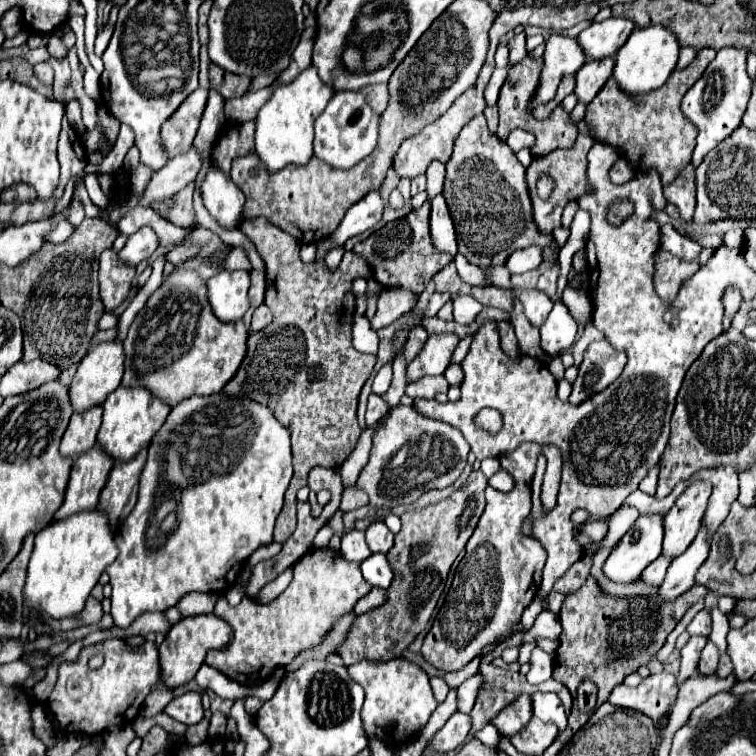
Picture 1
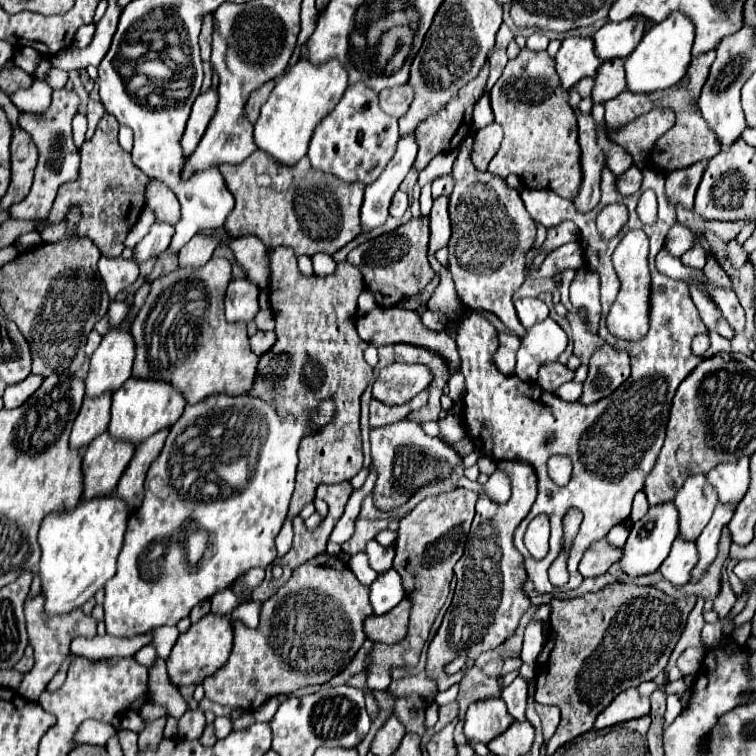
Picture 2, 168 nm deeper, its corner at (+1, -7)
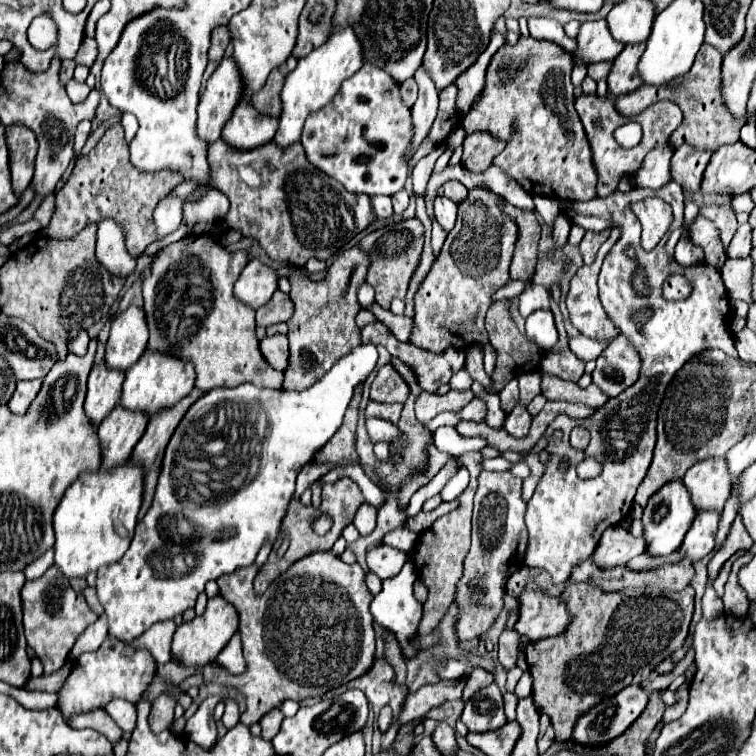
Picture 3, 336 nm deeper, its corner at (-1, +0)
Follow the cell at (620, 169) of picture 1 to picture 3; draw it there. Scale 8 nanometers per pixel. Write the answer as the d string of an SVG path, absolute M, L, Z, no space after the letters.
M669 144L653 148L645 160L639 172L635 174L635 184L639 188L653 188L659 190L665 184L671 182L671 156L673 148Z

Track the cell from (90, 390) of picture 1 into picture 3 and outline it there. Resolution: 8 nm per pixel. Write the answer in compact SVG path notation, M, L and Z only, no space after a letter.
M129 306L125 312L119 312L113 322L111 322L111 334L109 334L109 342L107 342L107 352L105 352L105 360L109 368L115 370L127 370L131 368L141 354L147 348L147 322L145 322L145 312L139 306Z

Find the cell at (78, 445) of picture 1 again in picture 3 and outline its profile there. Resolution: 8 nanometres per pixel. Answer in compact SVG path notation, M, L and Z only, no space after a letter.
M105 362L95 364L89 382L87 382L87 400L85 400L85 412L91 418L95 426L101 424L101 420L111 412L121 396L123 390L123 376L121 370L111 370L105 366Z

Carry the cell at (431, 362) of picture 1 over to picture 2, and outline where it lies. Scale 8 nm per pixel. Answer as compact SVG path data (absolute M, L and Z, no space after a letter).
M393 363L379 371L379 377L373 385L373 397L387 405L403 405L423 391L431 379L433 373L427 365Z

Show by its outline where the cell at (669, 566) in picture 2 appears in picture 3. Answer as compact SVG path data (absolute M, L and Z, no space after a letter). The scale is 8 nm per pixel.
M703 510L697 514L691 530L687 532L679 552L685 556L685 562L699 560L707 556L715 548L715 534L719 530L721 512L717 510Z

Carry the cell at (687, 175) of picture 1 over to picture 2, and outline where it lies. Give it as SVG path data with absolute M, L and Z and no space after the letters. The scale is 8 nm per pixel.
M699 161L695 165L685 167L685 169L677 169L677 171L667 173L665 191L667 191L669 203L681 205L685 209L693 209L695 191L697 191L697 185L701 181L705 165L707 165L707 161Z

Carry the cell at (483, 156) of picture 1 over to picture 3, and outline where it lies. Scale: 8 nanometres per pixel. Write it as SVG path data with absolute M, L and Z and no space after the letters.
M483 188L471 190L467 200L459 204L457 224L447 234L447 240L439 256L435 258L431 270L427 272L425 280L421 282L415 294L415 316L413 316L413 330L409 342L435 354L445 352L449 346L463 350L469 348L471 344L485 344L487 342L485 314L493 302L491 296L509 282L509 264L511 264L515 240L517 240L517 226L507 214L503 214L499 206L499 196Z

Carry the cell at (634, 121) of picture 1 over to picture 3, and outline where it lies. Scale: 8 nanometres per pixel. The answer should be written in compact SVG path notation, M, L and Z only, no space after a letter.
M703 44L703 48L699 50L699 56L695 58L695 64L691 66L691 72L687 72L687 76L681 76L679 80L671 80L671 84L663 84L663 88L643 84L641 88L637 88L625 96L619 96L615 100L615 106L623 116L629 118L633 114L643 112L647 106L651 106L657 100L671 100L683 112L683 124L673 132L673 136L669 140L671 146L677 148L681 144L691 144L699 150L715 152L717 148L721 148L725 144L735 144L735 142L739 142L739 130L747 124L749 114L745 114L743 118L735 118L735 116L731 116L727 104L723 104L721 62L723 62L721 52L709 44Z

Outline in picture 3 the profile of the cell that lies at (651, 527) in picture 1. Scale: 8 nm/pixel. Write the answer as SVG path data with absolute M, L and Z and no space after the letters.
M673 480L667 486L659 488L659 492L655 492L655 496L649 498L647 508L643 512L647 554L651 554L651 556L667 556L667 554L675 552L681 546L681 542L683 542L687 530L691 528L695 516L697 516L697 508L691 502L691 494L687 492L683 480Z

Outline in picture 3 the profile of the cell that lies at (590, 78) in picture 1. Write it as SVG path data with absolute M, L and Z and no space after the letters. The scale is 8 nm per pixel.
M645 44L625 46L625 50L613 60L613 68L607 78L611 94L625 96L643 84L643 80L637 72L637 64L639 64L639 56L643 54L643 48L645 48Z

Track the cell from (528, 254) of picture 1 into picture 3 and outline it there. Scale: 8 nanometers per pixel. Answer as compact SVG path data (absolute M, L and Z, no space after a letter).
M534 196L535 211L542 217L545 224L552 231L553 222L560 213L559 202L557 198L549 198L549 196Z

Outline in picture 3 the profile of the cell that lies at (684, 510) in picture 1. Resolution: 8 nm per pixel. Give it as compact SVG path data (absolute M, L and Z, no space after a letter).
M707 458L693 464L683 478L697 510L723 510L731 494L731 474L727 458Z

